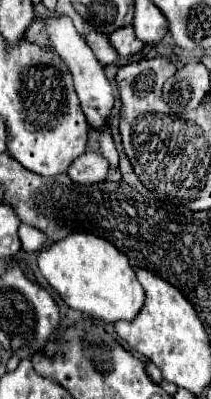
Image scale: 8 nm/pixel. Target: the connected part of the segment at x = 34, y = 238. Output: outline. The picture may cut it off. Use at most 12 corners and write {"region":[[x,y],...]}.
{"region":[[23,224],[19,240],[25,252],[37,252],[47,246],[47,236]]}

